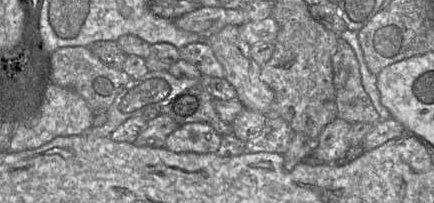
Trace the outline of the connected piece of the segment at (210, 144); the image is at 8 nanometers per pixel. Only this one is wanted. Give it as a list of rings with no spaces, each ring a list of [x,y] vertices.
[[[187,123],[168,135],[165,148],[173,152],[216,153],[221,139],[222,135],[207,123]]]

